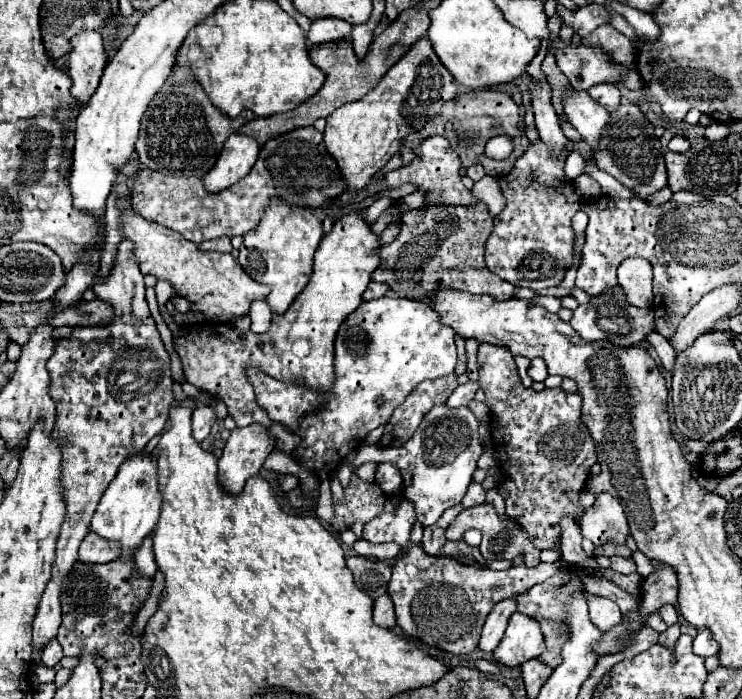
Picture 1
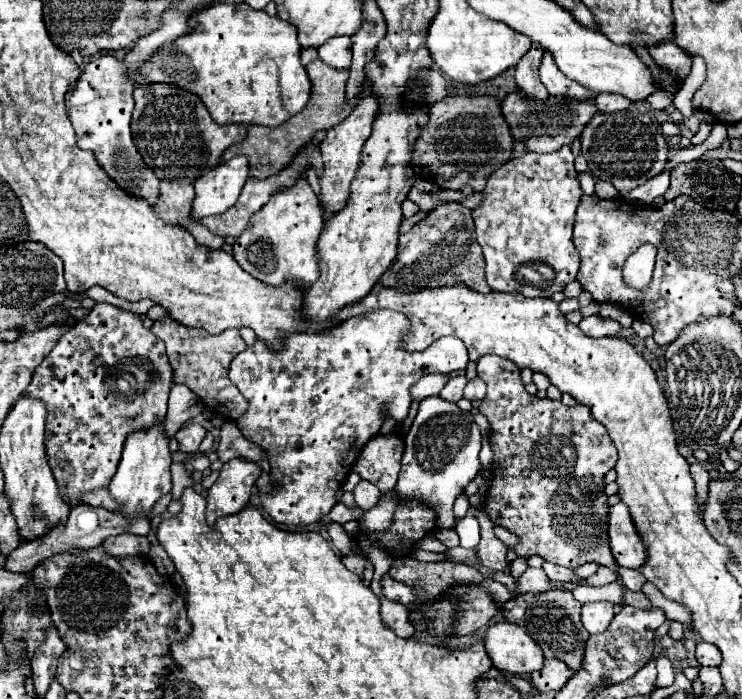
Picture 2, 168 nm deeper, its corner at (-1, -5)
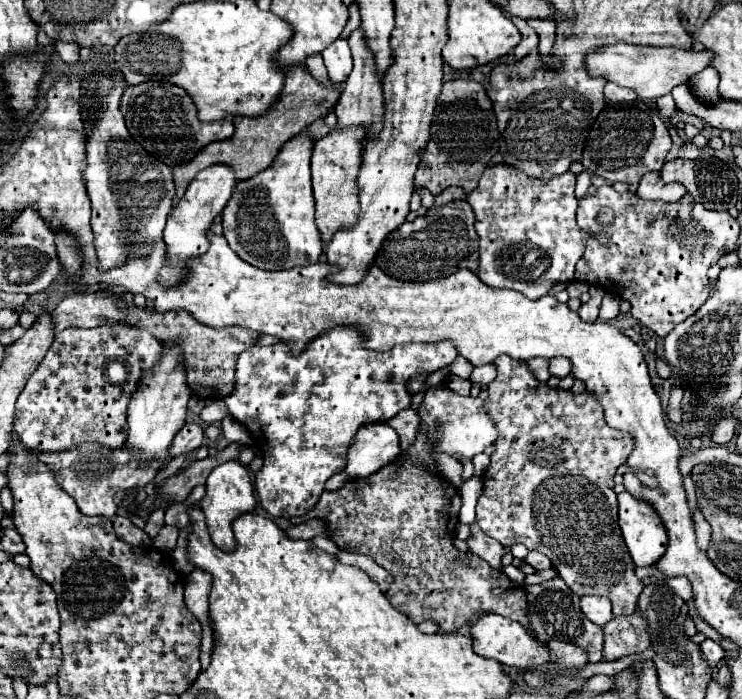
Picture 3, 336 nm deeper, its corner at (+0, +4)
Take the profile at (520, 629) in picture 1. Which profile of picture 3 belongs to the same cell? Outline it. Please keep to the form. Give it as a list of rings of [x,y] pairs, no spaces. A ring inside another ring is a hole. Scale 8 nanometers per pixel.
[[[481,615],[469,629],[471,639],[473,639],[473,651],[485,659],[495,659],[503,665],[517,667],[517,669],[533,669],[549,661],[549,651],[535,639],[531,637],[525,627],[519,623],[513,623],[501,615]]]

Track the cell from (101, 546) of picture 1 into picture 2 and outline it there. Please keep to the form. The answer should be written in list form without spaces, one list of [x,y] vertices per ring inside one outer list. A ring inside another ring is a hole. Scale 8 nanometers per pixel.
[[[118,534],[110,536],[102,542],[102,548],[112,554],[114,558],[126,558],[126,556],[146,556],[150,550],[150,542],[146,536],[134,536],[134,534]]]

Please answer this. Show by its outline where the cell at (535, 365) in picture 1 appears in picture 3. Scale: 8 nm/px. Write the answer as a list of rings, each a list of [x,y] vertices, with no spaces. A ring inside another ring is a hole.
[[[553,357],[549,361],[549,371],[551,371],[551,375],[557,375],[563,379],[571,373],[571,361],[567,361],[565,357]]]

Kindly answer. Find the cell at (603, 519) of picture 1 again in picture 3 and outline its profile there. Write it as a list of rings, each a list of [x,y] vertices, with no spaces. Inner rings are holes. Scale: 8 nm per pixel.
[[[627,491],[619,493],[619,527],[623,531],[627,549],[637,567],[655,565],[667,551],[667,529],[655,509],[631,497]]]

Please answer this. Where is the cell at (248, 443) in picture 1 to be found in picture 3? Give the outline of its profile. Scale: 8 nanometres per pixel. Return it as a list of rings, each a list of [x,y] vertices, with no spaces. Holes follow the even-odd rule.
[[[227,461],[227,463],[221,463],[219,467],[215,467],[211,471],[211,475],[207,477],[207,483],[205,483],[205,497],[199,501],[199,507],[205,515],[205,521],[207,521],[207,527],[209,527],[209,535],[211,535],[211,541],[221,549],[221,551],[233,551],[237,547],[237,541],[235,541],[235,535],[233,535],[233,521],[239,517],[239,515],[245,515],[245,513],[251,513],[255,507],[257,507],[257,499],[255,499],[255,489],[251,485],[251,477],[249,477],[249,471],[237,463],[237,461]]]

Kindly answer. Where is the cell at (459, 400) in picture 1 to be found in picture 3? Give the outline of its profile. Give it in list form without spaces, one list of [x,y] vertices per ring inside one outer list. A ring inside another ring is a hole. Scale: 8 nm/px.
[[[487,363],[487,365],[481,365],[481,367],[475,367],[473,373],[471,373],[471,383],[477,383],[481,387],[487,387],[497,375],[497,369],[495,369],[495,363]]]

